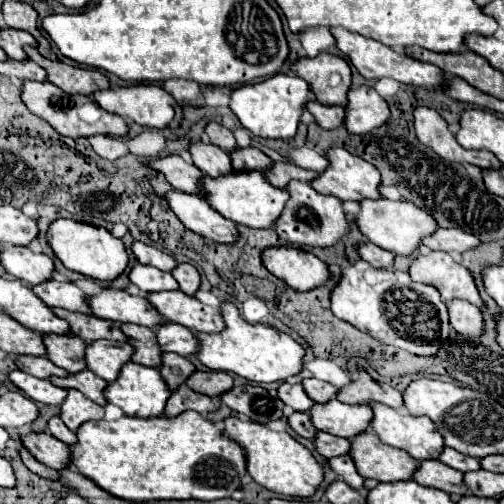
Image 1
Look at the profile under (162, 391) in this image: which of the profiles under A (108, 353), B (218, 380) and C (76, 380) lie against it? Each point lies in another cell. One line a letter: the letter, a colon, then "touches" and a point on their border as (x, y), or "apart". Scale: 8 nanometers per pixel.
A: touches (119, 372)
B: apart
C: touches (103, 394)

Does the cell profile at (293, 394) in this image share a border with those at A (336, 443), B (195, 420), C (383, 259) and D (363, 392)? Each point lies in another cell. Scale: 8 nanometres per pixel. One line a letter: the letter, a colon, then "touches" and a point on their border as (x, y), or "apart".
A: apart
B: apart
C: apart
D: apart

